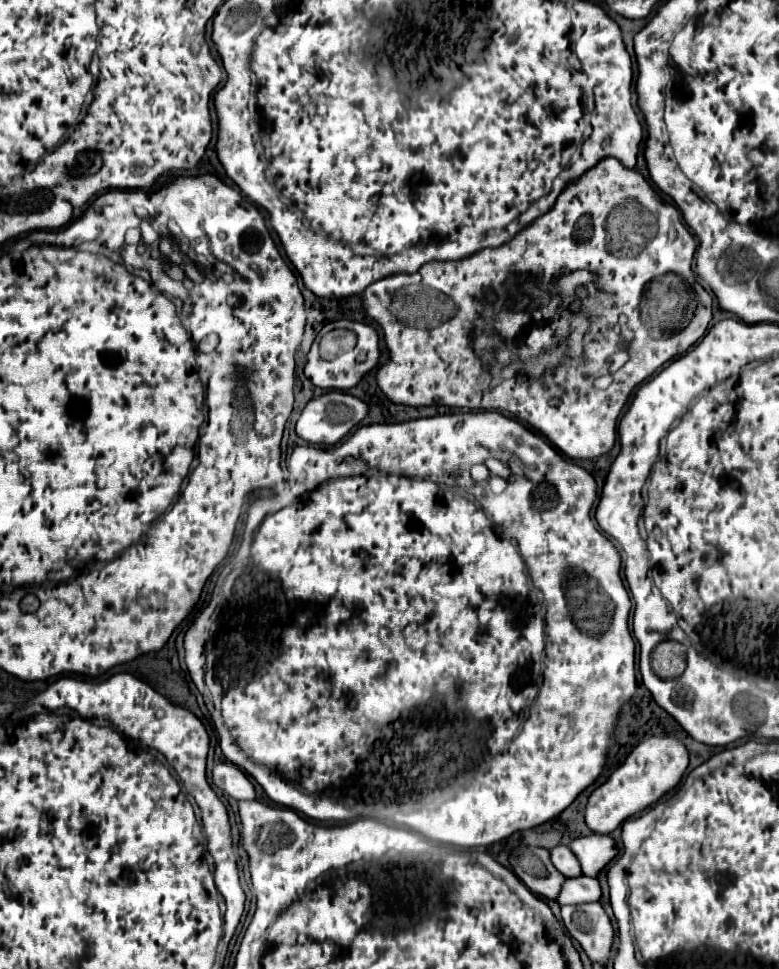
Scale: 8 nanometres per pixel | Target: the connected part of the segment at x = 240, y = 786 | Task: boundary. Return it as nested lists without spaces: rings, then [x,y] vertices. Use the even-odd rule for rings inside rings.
[[[220,762],[212,770],[214,784],[234,800],[254,800],[254,786],[248,776],[230,762]]]

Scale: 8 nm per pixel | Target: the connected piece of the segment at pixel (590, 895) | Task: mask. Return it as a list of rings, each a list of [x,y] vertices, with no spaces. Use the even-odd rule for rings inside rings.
[[[578,876],[578,878],[568,878],[560,896],[558,904],[582,904],[582,902],[598,902],[602,896],[600,882],[598,878],[590,876]]]

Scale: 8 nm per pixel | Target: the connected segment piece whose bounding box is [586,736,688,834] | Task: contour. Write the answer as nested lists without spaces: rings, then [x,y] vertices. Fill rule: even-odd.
[[[652,736],[644,740],[610,774],[610,778],[590,794],[588,806],[586,806],[588,828],[596,834],[610,834],[624,820],[640,814],[648,806],[656,804],[668,790],[672,790],[680,782],[686,766],[688,766],[688,750],[678,738]]]

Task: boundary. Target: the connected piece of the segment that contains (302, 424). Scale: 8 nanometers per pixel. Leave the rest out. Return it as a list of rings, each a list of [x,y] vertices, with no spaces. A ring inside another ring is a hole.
[[[332,390],[318,398],[312,398],[306,404],[306,408],[302,410],[302,414],[296,422],[296,434],[308,444],[336,444],[342,438],[346,438],[348,432],[352,428],[356,428],[364,420],[366,414],[368,414],[368,406],[362,400],[358,400],[352,394]],[[326,408],[328,408],[328,416],[326,416]]]

